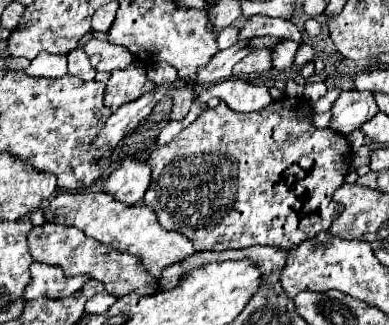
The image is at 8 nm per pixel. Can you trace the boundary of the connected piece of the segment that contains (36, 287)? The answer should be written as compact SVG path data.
M31 264L31 280L25 286L23 298L35 300L35 298L65 298L71 296L75 290L79 290L85 284L83 276L65 278L61 268L55 268L51 264Z

